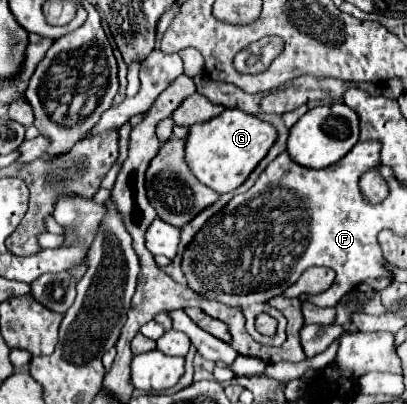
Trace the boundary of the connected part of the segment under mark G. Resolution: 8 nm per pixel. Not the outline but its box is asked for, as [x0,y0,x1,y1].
[185,110,275,194]

